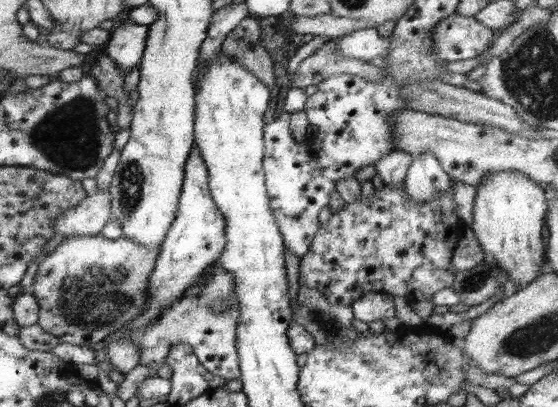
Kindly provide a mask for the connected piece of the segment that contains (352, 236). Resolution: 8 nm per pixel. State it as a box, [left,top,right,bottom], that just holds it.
[299,180,465,304]

